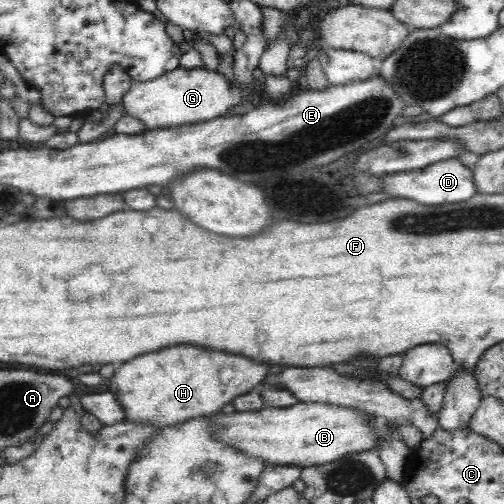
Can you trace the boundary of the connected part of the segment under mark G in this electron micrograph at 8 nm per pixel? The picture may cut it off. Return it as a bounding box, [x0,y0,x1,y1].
[120,66,240,131]

